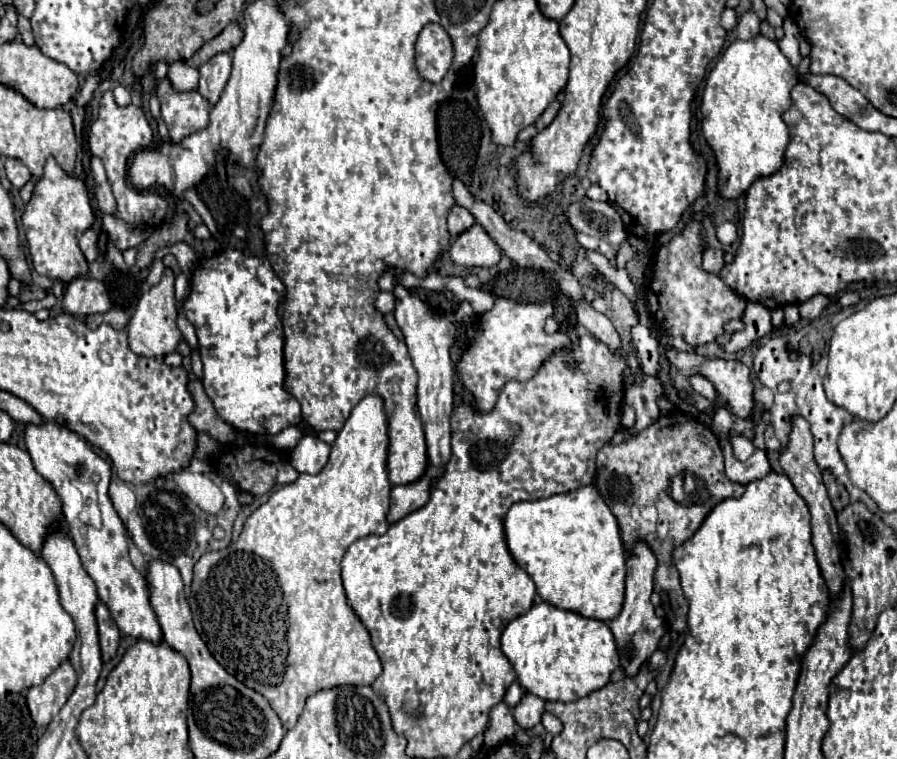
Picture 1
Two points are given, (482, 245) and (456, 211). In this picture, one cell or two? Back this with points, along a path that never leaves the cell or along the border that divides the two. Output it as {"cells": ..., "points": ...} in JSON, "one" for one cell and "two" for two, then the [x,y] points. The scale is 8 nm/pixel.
{"cells":"two","points":[[453,240],[456,237],[459,237],[460,233],[466,232],[469,228],[471,228],[473,224],[476,223]]}

